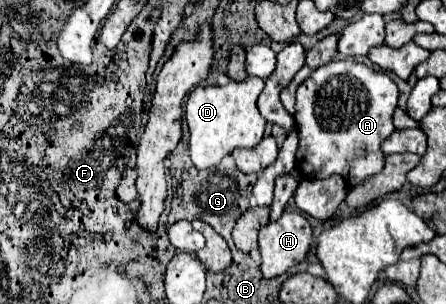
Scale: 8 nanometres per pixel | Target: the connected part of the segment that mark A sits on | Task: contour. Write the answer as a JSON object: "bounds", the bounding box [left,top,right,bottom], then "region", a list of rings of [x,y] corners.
{"bounds":[296,60,398,188],"region":[[[332,60],[326,66],[314,70],[296,92],[296,132],[298,132],[298,152],[296,168],[306,180],[322,180],[330,176],[342,176],[350,188],[364,184],[370,176],[384,170],[384,154],[380,144],[394,132],[394,110],[398,106],[398,86],[386,72],[376,72],[366,64],[356,60]]]}

